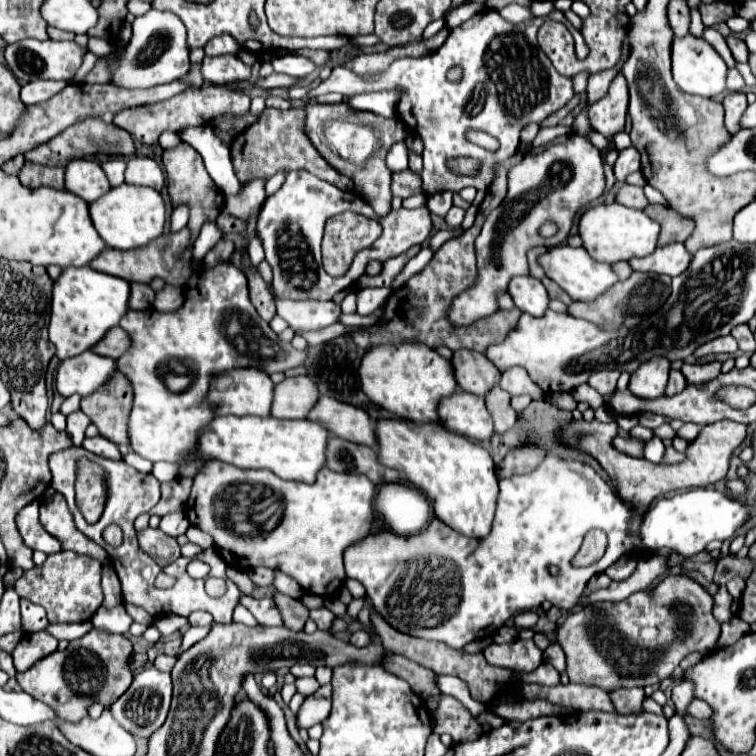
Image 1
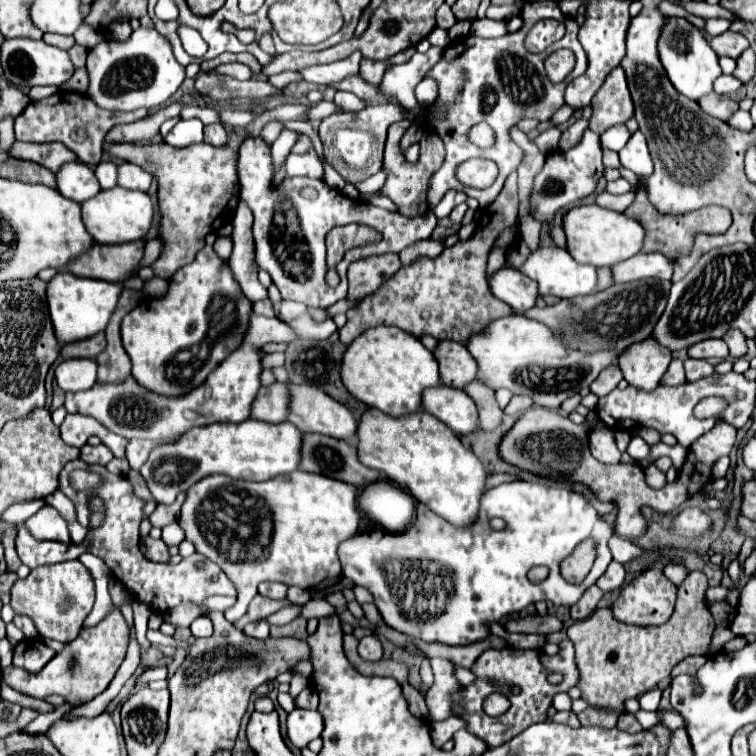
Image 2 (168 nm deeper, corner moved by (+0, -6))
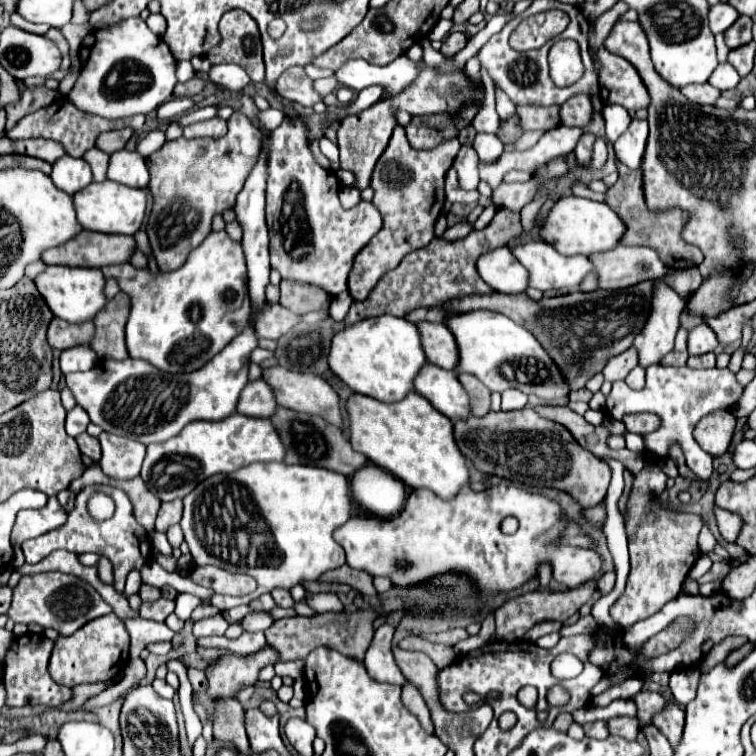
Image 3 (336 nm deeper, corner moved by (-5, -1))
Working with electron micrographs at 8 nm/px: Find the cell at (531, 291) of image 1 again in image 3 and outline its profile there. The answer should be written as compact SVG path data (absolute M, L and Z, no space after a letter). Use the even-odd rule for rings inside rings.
M508 247L492 249L476 261L478 275L496 291L524 293L528 287L528 271L518 263Z

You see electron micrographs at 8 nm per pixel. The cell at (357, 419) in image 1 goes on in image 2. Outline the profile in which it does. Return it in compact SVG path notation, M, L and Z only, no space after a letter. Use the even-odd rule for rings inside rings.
M289 384L289 392L291 392L291 412L287 420L295 424L301 432L319 432L339 440L349 440L357 434L357 420L353 418L349 408L337 404L337 400L325 396L325 392L321 392L319 388L309 388L309 384L301 384L301 386Z

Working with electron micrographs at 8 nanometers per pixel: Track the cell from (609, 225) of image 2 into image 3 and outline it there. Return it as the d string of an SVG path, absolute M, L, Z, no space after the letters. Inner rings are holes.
M574 195L558 199L546 215L540 215L538 227L542 241L552 245L562 255L592 255L592 253L610 251L618 245L620 235L624 235L626 231L624 223L606 203L580 199Z

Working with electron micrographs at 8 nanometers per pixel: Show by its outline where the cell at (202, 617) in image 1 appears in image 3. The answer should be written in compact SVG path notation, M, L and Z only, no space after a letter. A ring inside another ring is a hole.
M214 615L202 621L196 621L192 633L194 637L210 637L210 635L224 635L226 629L228 629L228 621L222 615Z

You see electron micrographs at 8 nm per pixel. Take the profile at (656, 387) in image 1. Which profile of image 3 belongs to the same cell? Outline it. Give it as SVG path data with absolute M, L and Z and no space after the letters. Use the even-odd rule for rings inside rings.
M656 279L646 327L634 339L634 347L640 353L642 367L660 363L660 359L672 351L674 337L680 325L678 319L682 307L684 307L684 299L662 279Z

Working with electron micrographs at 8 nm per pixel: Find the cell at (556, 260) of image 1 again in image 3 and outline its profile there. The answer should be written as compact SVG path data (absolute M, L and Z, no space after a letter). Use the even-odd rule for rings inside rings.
M524 241L512 245L516 259L528 269L528 285L540 291L576 289L586 273L592 271L584 255L560 255L542 241Z

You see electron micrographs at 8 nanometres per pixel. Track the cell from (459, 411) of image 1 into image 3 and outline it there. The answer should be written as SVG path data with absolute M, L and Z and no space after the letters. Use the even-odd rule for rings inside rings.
M426 363L414 377L414 391L426 397L440 413L454 419L470 417L468 395L454 371Z

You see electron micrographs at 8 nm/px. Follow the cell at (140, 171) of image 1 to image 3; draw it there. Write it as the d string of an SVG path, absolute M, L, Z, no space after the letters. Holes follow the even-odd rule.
M116 151L110 155L110 165L106 177L116 183L144 189L148 185L148 167L146 161L136 151Z

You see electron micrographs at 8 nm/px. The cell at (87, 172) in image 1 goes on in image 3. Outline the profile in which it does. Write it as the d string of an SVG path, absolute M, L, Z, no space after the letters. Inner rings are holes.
M64 155L52 163L50 179L58 189L66 191L68 195L74 195L76 191L92 183L92 171L84 159Z

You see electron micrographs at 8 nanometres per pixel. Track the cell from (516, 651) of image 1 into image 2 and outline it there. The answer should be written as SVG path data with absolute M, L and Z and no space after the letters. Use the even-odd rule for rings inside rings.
M563 640L559 644L559 654L553 656L553 664L545 664L545 654L541 650L513 650L513 648L503 648L503 650L485 650L477 662L473 664L473 672L477 674L477 682L475 686L479 686L481 690L499 690L503 692L509 702L511 708L497 716L491 718L483 712L483 702L491 692L471 692L471 686L465 686L465 692L461 692L461 718L465 718L469 722L467 730L481 736L489 748L495 748L499 744L505 744L509 738L517 736L519 732L523 732L525 728L529 728L531 724L543 722L547 718L547 708L551 704L551 698L555 692L567 692L571 686L577 684L579 672L573 660L573 644L571 640ZM559 672L563 674L563 682L561 684L551 684L547 678L549 674ZM515 684L521 688L521 694L511 694L509 686Z

